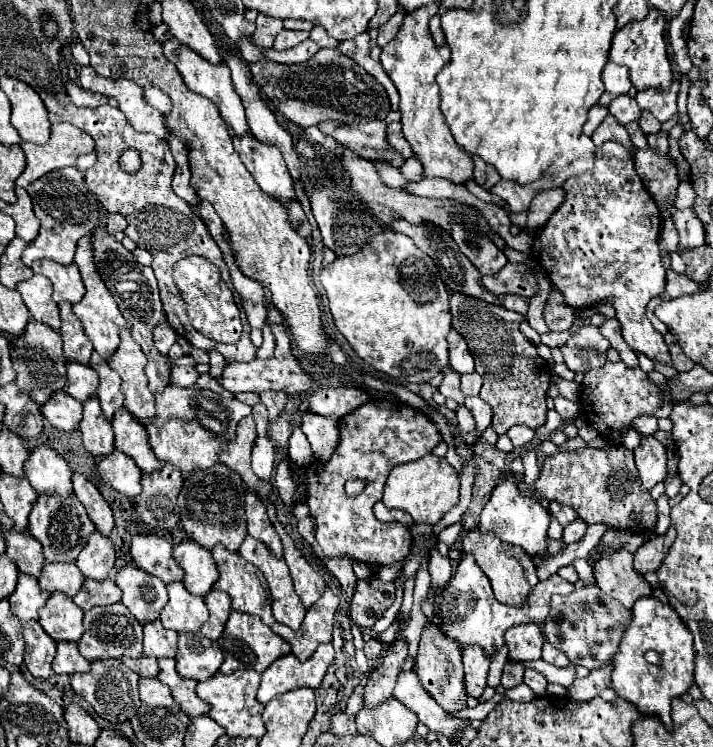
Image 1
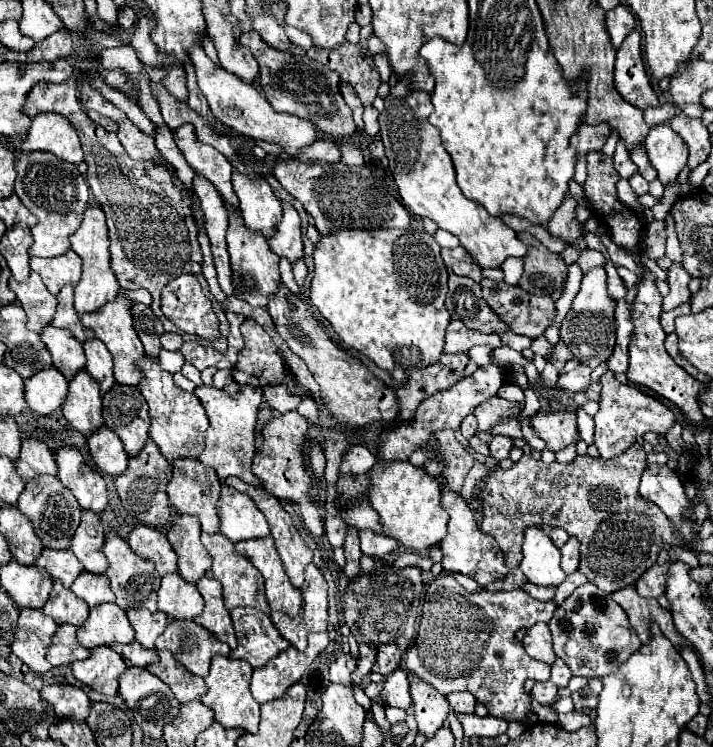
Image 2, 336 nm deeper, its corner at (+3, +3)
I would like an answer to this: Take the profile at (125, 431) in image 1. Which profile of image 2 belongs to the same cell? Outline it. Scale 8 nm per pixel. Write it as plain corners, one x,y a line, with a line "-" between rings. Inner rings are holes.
114,383
114,387
102,395
104,425
108,425
124,443
128,455
138,455
148,439
148,405
138,387

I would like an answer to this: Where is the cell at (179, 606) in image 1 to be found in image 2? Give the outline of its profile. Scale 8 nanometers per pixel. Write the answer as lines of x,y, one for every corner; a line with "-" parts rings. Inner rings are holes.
164,575
158,589
158,611
176,619
194,619
202,613
204,601
196,585
184,583
182,577

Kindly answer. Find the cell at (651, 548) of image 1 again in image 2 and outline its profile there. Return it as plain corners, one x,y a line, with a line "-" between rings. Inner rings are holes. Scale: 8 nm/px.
654,565
654,569
650,569
650,573
642,575
636,583
636,591
642,597
654,597
658,599
660,595
664,595
666,591
666,573
668,573
668,565

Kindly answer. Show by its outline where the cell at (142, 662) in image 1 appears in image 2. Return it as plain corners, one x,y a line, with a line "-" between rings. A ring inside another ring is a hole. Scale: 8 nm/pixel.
132,641
128,645
120,645
118,653
122,655
122,659
128,667
148,667
150,663
158,661
156,649
144,649
138,641

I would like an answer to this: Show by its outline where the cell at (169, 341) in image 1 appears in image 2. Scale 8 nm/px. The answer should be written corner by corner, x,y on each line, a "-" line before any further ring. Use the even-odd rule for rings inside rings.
164,333
162,335
162,347
168,351
178,351
182,347
184,339
180,333

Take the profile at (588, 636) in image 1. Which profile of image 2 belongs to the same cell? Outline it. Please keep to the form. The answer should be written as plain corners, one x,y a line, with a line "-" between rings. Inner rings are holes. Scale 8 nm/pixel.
592,583
576,587
574,593
556,609
548,625
554,637
554,653
570,667
574,675
582,677
600,679
614,673
614,669
618,669
618,665
622,665
642,645
628,623
624,609

